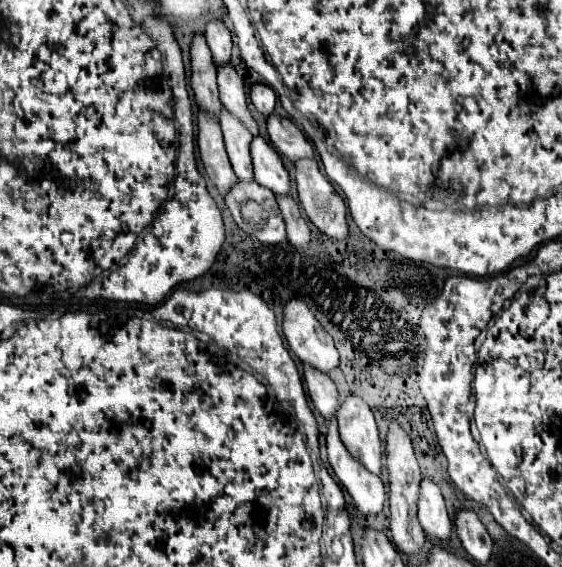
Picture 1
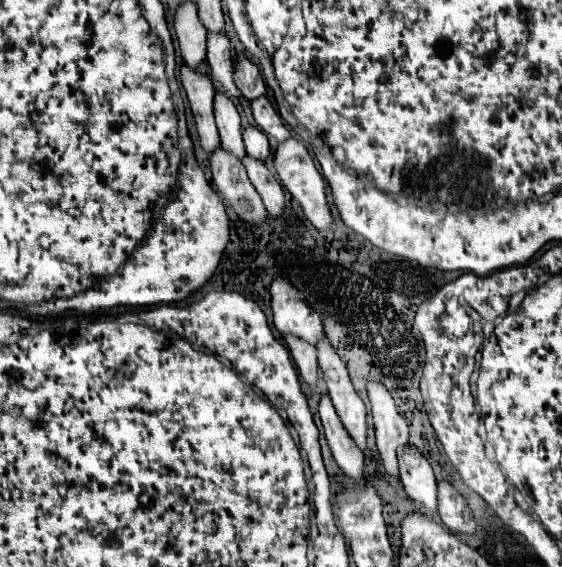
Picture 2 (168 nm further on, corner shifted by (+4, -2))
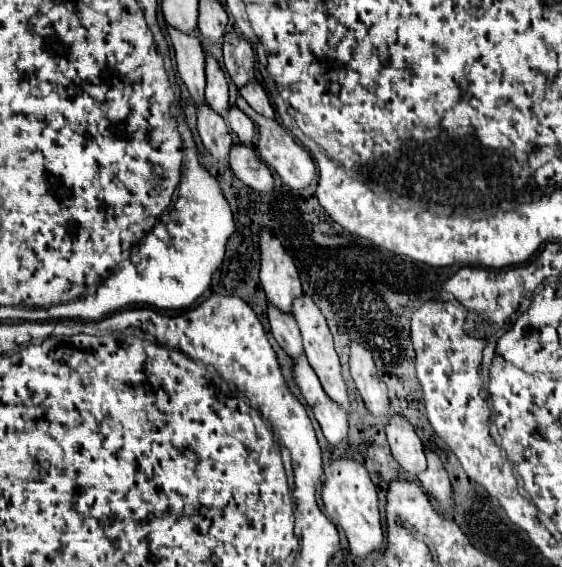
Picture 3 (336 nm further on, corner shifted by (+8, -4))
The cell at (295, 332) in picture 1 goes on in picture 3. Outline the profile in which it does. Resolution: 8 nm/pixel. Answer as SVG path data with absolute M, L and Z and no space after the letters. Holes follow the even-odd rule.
M263 231L259 237L261 249L261 285L265 289L269 305L279 311L293 315L293 303L297 297L303 297L301 281L293 259L285 253L279 239L269 231Z

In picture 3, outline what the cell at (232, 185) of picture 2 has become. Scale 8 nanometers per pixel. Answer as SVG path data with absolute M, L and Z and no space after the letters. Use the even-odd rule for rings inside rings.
M197 107L197 129L199 137L205 145L205 149L213 155L213 159L221 167L229 167L229 153L233 147L233 137L227 129L227 123L221 115L215 115L215 111L203 107Z

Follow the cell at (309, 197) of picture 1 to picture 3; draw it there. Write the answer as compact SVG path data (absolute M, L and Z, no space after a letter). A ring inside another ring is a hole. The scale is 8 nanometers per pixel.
M241 97L237 99L235 105L237 105L243 113L247 113L255 123L259 123L259 145L257 145L257 151L259 151L259 157L263 159L263 163L265 163L267 167L271 167L271 169L281 177L281 181L283 181L285 185L289 185L291 189L307 189L309 183L311 183L311 181L315 179L315 175L317 175L315 163L313 163L309 151L307 151L303 145L299 145L299 143L291 137L291 133L289 133L285 127L281 127L275 119L259 119L259 115L255 115L255 111L251 111L251 107L249 107Z

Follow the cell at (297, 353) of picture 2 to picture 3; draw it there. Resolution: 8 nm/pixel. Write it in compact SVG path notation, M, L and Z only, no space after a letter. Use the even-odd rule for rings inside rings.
M269 307L269 323L271 323L271 333L275 341L283 347L283 351L291 357L297 359L303 355L303 339L301 331L297 327L295 317L283 315L281 311L275 311L275 307Z

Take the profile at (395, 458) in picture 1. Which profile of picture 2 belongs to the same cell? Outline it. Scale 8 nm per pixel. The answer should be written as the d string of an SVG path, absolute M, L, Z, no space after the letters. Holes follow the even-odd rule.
M379 381L367 383L367 395L373 413L373 425L377 435L377 447L383 459L387 473L391 475L391 483L399 483L399 467L397 467L397 449L409 443L409 429L403 415L397 411L397 405Z

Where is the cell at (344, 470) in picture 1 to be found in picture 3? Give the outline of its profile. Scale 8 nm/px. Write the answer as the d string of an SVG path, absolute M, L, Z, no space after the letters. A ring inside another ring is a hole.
M305 357L297 359L293 369L295 369L295 381L301 387L301 393L309 403L315 419L319 421L327 443L337 447L341 441L347 439L347 431L349 431L345 411L325 395L315 371L311 369Z

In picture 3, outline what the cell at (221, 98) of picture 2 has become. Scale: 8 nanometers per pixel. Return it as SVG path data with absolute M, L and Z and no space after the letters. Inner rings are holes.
M207 55L205 73L207 73L207 89L205 89L207 105L209 105L215 113L225 115L227 109L229 109L227 79L225 79L225 73L221 71L221 67L217 65L217 61L215 61L211 55Z

